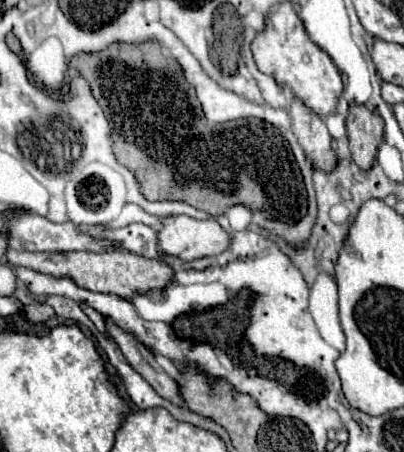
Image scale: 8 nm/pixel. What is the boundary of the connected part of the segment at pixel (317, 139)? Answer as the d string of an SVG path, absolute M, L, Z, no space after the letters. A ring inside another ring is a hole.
M293 93L289 95L289 117L295 137L299 139L305 155L325 171L331 171L337 163L335 151L331 149L331 135L327 131L325 119L317 113L309 113Z

